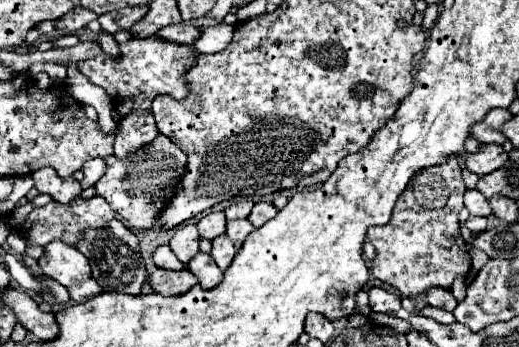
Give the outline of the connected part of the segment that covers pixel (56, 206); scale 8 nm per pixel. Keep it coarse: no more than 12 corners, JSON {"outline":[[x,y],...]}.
{"outline":[[95,195],[71,205],[47,203],[29,213],[19,233],[29,245],[71,243],[85,227],[115,217]]}

